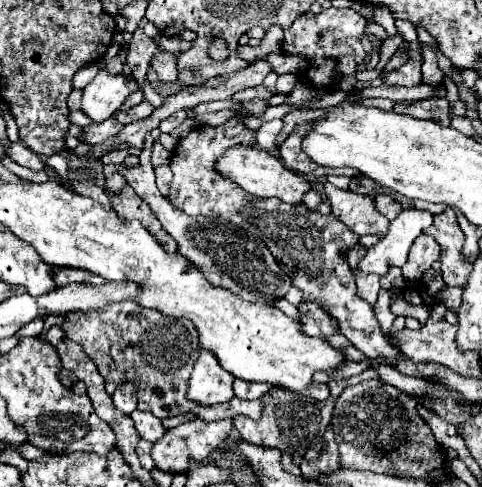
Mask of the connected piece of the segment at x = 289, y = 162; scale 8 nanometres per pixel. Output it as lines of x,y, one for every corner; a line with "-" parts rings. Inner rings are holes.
304,122
298,124
292,134
284,140
284,144
280,146
280,158
284,162
286,168
306,174
306,176
328,176
328,174
336,174
336,176
358,176
356,170
324,170
324,166
316,166
316,162
308,162
308,154
304,154
304,150
300,148
300,138
304,136
304,132
308,132
308,126
312,122

